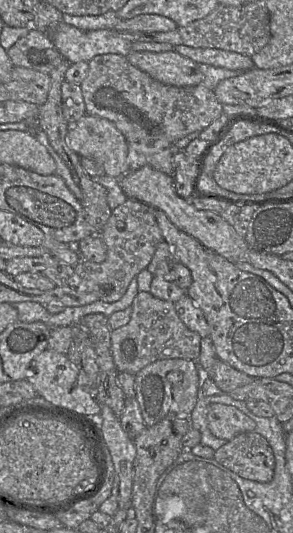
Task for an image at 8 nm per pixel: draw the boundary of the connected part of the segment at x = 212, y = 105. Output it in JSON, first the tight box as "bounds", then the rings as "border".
{"bounds":[80,55,223,149],"border":[[[97,55],[88,62],[88,65],[88,74],[80,84],[86,114],[111,121],[123,134],[128,144],[153,144],[156,141],[165,141],[175,149],[177,141],[194,132],[201,132],[223,113],[223,104],[216,98],[214,91],[202,84],[189,87],[162,84],[132,65],[126,56]]]}

